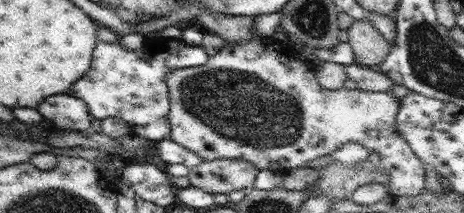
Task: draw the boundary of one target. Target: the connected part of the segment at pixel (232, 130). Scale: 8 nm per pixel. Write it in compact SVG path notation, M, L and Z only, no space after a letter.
M254 36L248 39L245 43L238 43L238 41L229 41L221 48L221 50L213 56L208 56L207 63L200 64L193 67L171 68L166 73L166 84L168 85L168 92L170 97L170 109L168 114L168 121L170 122L170 140L177 143L179 146L185 147L190 151L195 152L199 157L207 162L217 159L241 159L253 163L253 166L258 169L268 169L276 173L283 173L290 169L303 168L309 161L317 158L333 154L339 150L343 145L353 142L365 148L367 151L377 152L381 156L381 163L384 170L389 174L388 183L390 194L393 196L419 196L423 190L427 189L425 185L426 168L411 151L409 145L405 143L405 139L401 135L397 135L397 115L401 107L401 99L395 97L392 92L385 91L365 91L359 88L347 89L345 87L338 90L329 90L320 86L314 74L314 66L311 62L305 61L295 48L288 45L286 42L277 41L272 36L259 37Z

